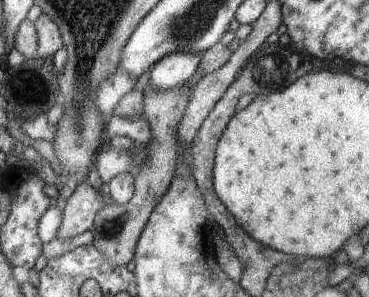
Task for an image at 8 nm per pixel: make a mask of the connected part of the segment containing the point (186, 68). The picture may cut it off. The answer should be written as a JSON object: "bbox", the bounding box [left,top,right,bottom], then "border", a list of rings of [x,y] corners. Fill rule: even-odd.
{"bbox":[149,51,203,90],"border":[[[176,51],[152,65],[149,84],[156,90],[168,90],[184,84],[197,71],[203,52]]]}

